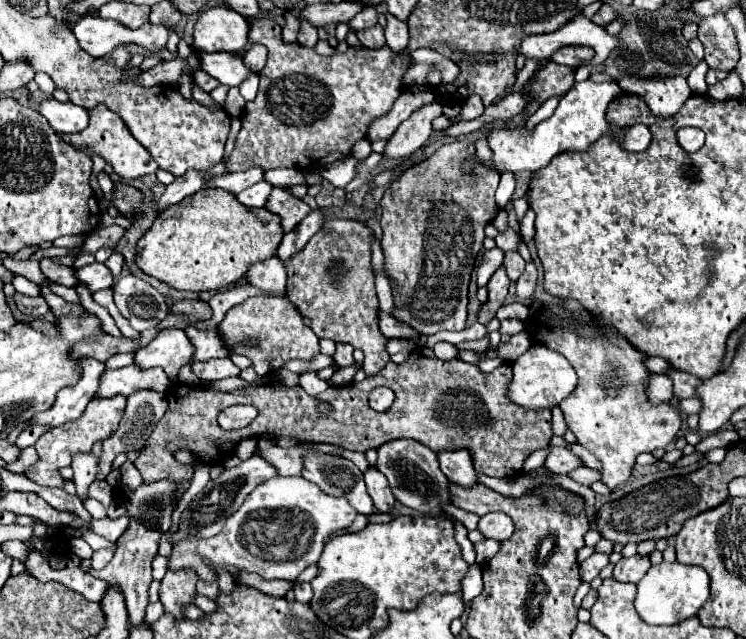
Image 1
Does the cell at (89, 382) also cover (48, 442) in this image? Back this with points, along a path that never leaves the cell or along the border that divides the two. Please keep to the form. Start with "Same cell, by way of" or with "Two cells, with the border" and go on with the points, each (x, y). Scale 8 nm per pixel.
Two cells, with the border (52, 427), (58, 427), (78, 419), (88, 407), (91, 399), (96, 396)

